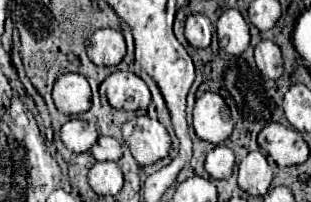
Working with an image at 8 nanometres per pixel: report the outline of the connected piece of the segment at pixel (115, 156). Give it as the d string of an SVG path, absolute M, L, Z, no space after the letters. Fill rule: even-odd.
M99 136L99 140L91 148L91 154L97 162L105 162L105 160L117 162L123 156L123 146L111 136Z

